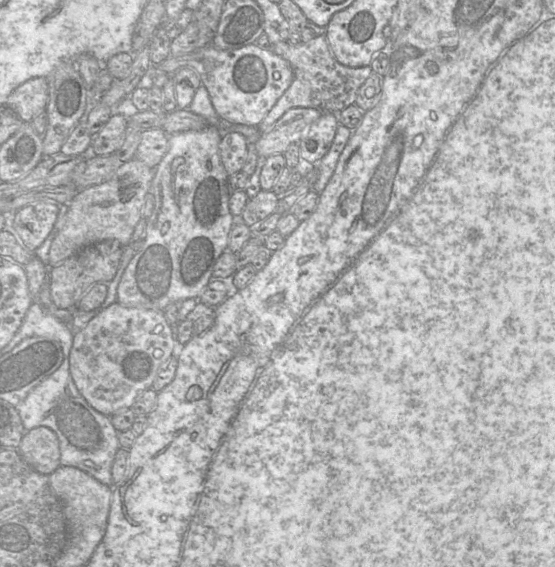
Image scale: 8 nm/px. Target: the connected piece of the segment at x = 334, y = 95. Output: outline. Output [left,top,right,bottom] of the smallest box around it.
[257,35,372,133]

